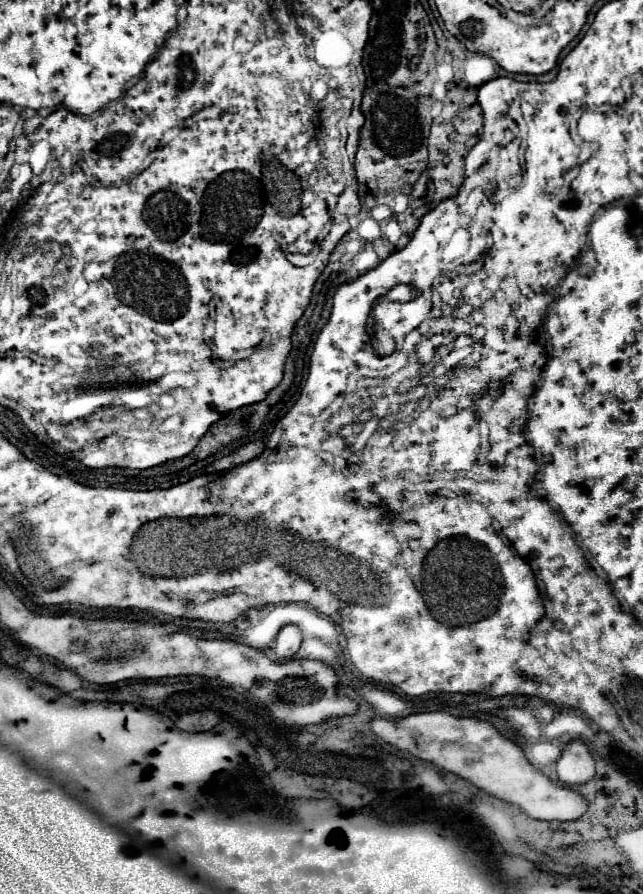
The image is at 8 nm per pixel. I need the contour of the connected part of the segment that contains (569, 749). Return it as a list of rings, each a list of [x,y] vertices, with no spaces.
[[[581,739],[569,741],[559,759],[557,759],[557,775],[567,785],[581,785],[595,775],[595,761]]]

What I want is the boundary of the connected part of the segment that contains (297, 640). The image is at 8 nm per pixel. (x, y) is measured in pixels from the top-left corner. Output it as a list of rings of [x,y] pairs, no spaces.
[[[285,625],[279,635],[271,641],[271,645],[263,651],[273,661],[288,660],[297,653],[301,645],[301,631],[297,625]]]

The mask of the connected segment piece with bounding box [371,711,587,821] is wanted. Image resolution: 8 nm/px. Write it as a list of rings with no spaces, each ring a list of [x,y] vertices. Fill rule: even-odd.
[[[445,711],[413,713],[403,719],[375,717],[371,729],[383,741],[397,749],[409,751],[413,757],[439,765],[463,779],[469,779],[475,787],[503,801],[521,807],[529,817],[543,821],[573,821],[587,811],[583,795],[571,787],[555,785],[545,773],[537,771],[525,757],[523,749],[503,737],[489,721],[473,717],[455,717]]]

